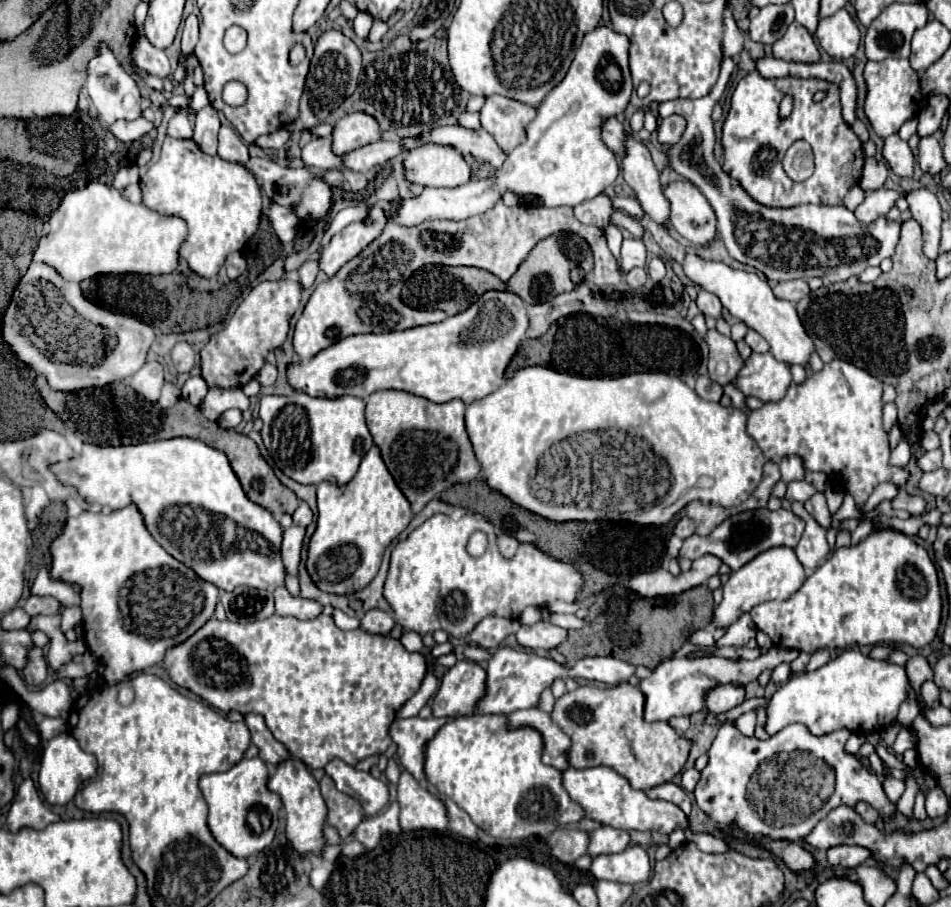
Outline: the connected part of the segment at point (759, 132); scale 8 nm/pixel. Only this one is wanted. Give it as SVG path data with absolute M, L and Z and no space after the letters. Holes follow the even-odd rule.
M751 71L747 77L739 81L739 85L733 91L731 107L723 123L723 169L729 173L731 179L739 181L739 185L761 205L767 207L795 207L803 203L815 203L815 205L841 205L845 193L857 185L861 169L863 169L863 149L859 137L851 131L849 125L845 125L841 117L841 103L839 103L839 89L833 83L821 81L821 79L765 79L757 71ZM817 91L825 91L825 99L821 103L813 103L813 95ZM785 95L793 97L793 113L787 119L779 119L779 103ZM797 139L805 139L815 153L815 173L801 183L795 183L789 179L789 175L783 171L783 151L791 147Z

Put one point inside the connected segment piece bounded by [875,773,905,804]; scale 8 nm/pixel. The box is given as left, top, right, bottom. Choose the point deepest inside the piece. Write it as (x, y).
(893, 787)

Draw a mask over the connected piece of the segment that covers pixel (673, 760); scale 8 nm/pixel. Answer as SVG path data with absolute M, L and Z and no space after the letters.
M627 681L613 687L583 685L555 699L551 719L571 737L569 765L575 769L607 765L641 791L671 781L685 765L691 741L675 733L669 723L647 723L641 717L643 707L643 693Z

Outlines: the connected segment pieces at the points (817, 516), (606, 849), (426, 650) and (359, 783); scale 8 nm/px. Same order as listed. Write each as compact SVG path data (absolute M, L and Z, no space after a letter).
M817 499L805 501L805 509L809 511L809 515L811 515L819 525L823 525L823 527L829 527L829 525L831 525L831 513L829 513L827 503L825 503L823 499L821 499L821 501L817 501Z
M601 825L597 831L591 833L591 841L589 841L589 855L597 857L601 853L619 853L623 849L627 849L631 843L629 831L621 831L621 829L613 829L609 825Z
M407 631L407 633L403 633L401 643L405 645L407 651L417 651L417 653L421 653L421 655L427 659L427 669L429 669L429 671L435 669L435 657L433 657L433 653L431 653L431 647L425 647L425 645L423 645L421 635L417 635L417 633L413 633L413 631Z
M331 761L325 767L325 773L335 781L339 791L357 799L367 815L379 813L389 801L389 789L381 779L375 779L343 761Z

